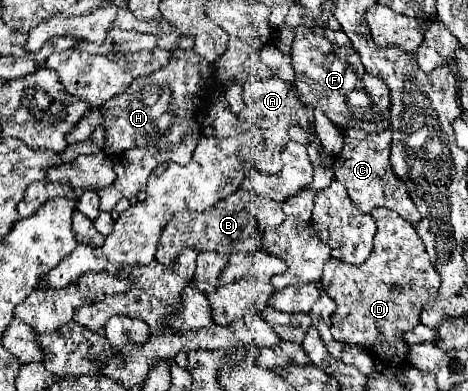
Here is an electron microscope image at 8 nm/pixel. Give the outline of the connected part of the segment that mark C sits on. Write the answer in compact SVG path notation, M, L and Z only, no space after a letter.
M351 128L349 134L345 134L343 150L333 160L335 178L345 184L351 202L359 210L375 210L379 206L385 206L385 208L397 212L401 218L415 224L421 220L419 212L407 192L407 186L401 182L401 178L397 178L393 174L389 154L391 154L391 130L389 128L383 132L377 132L377 134L367 134L365 130Z

